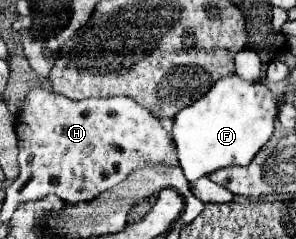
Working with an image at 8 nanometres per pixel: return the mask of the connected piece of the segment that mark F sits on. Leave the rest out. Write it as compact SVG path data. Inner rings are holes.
M238 75L220 79L202 99L182 109L174 117L174 143L178 147L180 167L188 181L196 181L220 167L248 165L250 159L266 145L274 133L274 119L278 113L278 103L264 81L244 81ZM186 121L208 123L204 127L186 129Z

